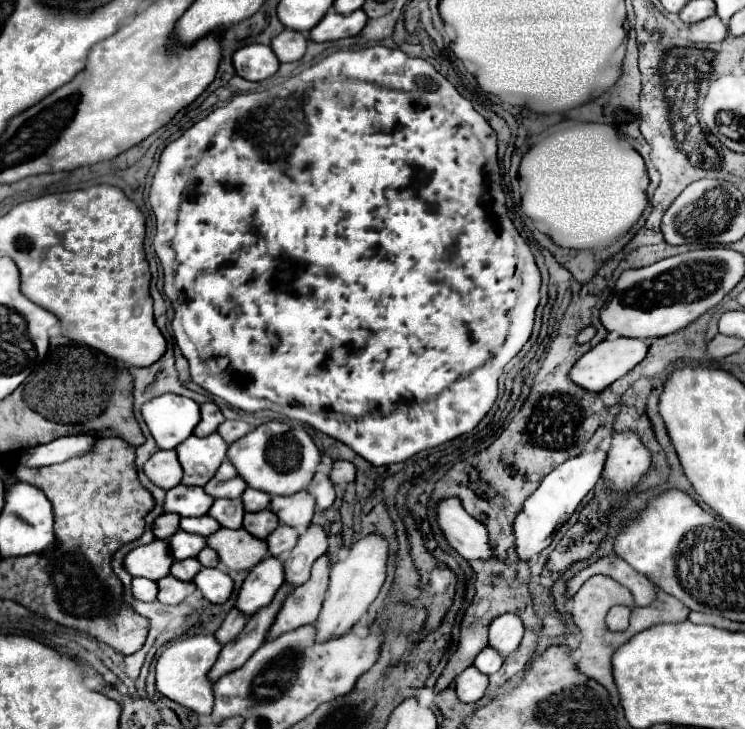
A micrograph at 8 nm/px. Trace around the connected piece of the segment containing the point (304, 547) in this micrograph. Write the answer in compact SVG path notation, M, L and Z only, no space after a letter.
M309 525L301 533L295 549L285 559L285 581L293 587L303 585L309 579L311 565L327 551L327 533L321 525Z

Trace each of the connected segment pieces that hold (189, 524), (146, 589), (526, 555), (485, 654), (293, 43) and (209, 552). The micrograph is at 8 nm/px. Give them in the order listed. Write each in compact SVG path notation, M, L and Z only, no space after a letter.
M203 515L203 517L187 517L187 519L181 519L181 525L179 527L183 531L187 531L187 533L197 533L197 535L209 537L211 533L215 533L219 529L219 523L213 517Z
M133 579L133 595L139 601L155 601L157 599L157 583L151 579Z
M591 451L591 453L579 455L579 457L567 459L563 465L553 469L541 481L537 491L525 501L521 513L515 519L515 537L517 537L519 559L533 559L545 547L551 545L553 533L569 521L569 517L575 513L577 505L599 481L603 463L605 463L605 451Z
M485 647L485 649L479 653L479 657L475 659L473 665L475 665L477 669L481 669L481 673L491 675L491 673L495 673L495 671L501 669L503 661L505 661L505 655L501 655L499 651L495 651L495 649L491 649L491 647Z
M285 29L271 41L271 49L281 63L299 61L307 51L307 37L299 31Z
M205 547L205 549L197 555L197 559L201 561L203 567L217 567L217 565L219 565L219 555L217 555L211 547Z

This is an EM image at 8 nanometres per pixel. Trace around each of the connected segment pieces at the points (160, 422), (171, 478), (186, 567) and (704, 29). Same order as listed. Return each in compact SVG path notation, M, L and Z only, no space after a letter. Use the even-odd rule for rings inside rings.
M161 395L143 405L143 419L161 449L175 449L201 421L199 405L181 395Z
M157 451L143 467L145 475L161 489L169 491L181 483L183 469L175 451Z
M183 559L175 561L171 567L171 575L181 579L181 581L193 581L193 577L201 571L201 565L197 559Z
M717 15L703 19L699 23L691 25L691 41L693 43L711 43L711 41L723 41L729 35L727 23L723 23Z

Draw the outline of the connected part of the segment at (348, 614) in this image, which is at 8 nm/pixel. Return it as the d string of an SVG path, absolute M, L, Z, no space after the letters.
M369 533L361 541L351 545L351 549L343 561L337 561L331 567L327 597L325 597L321 615L317 619L317 641L327 641L331 637L339 637L363 619L363 615L367 613L367 607L377 599L377 595L385 583L387 557L389 557L387 539L379 533Z

